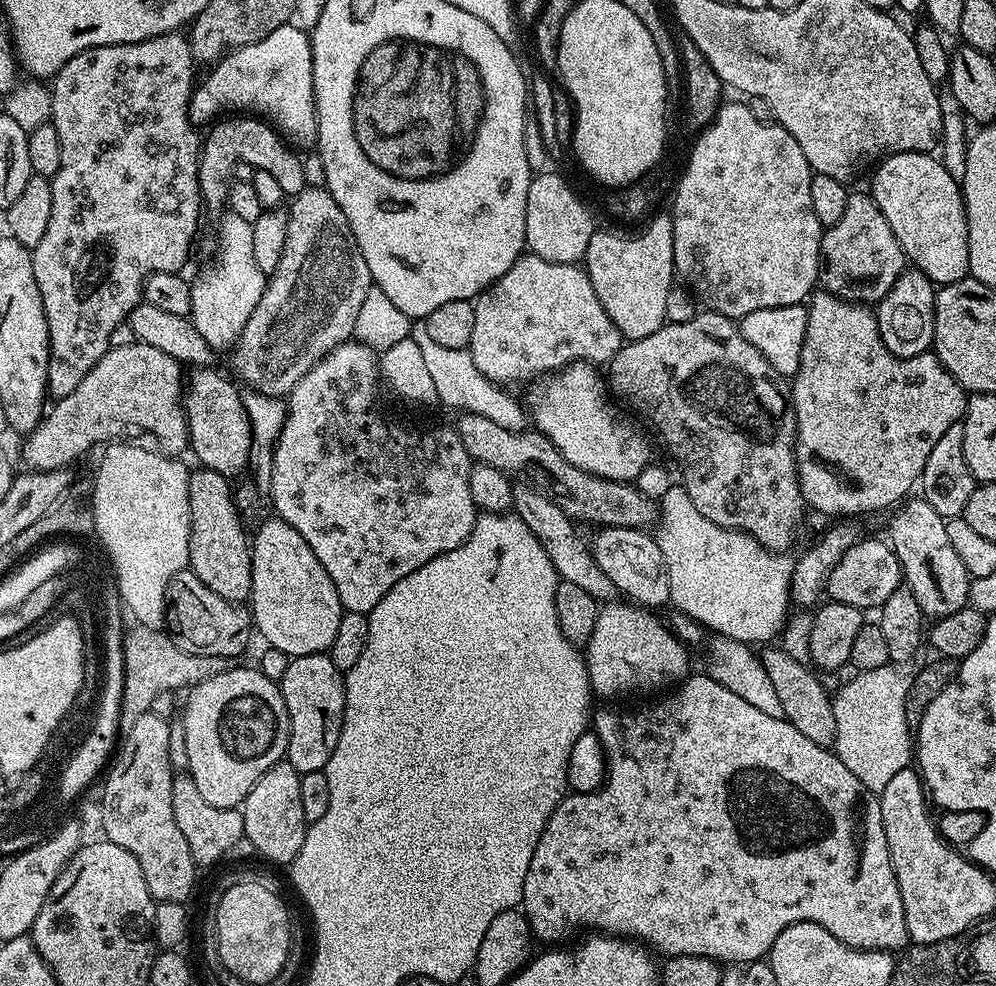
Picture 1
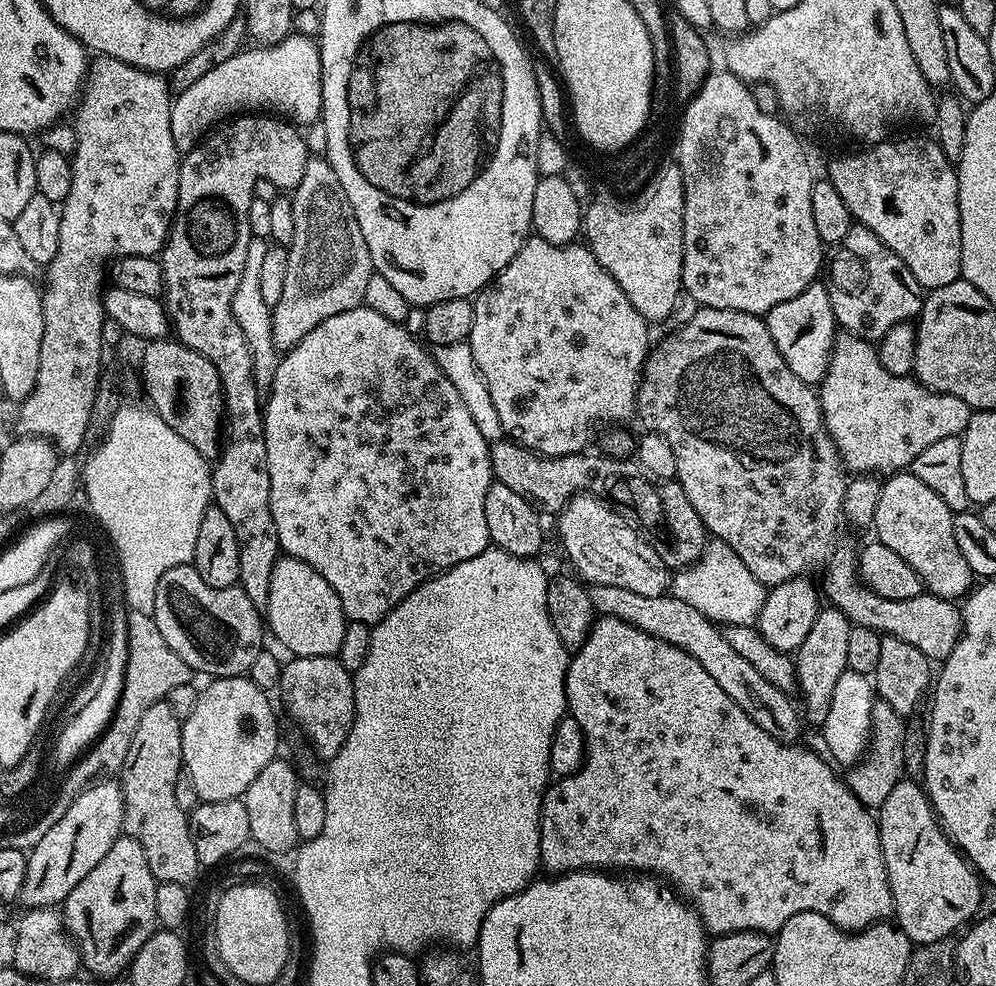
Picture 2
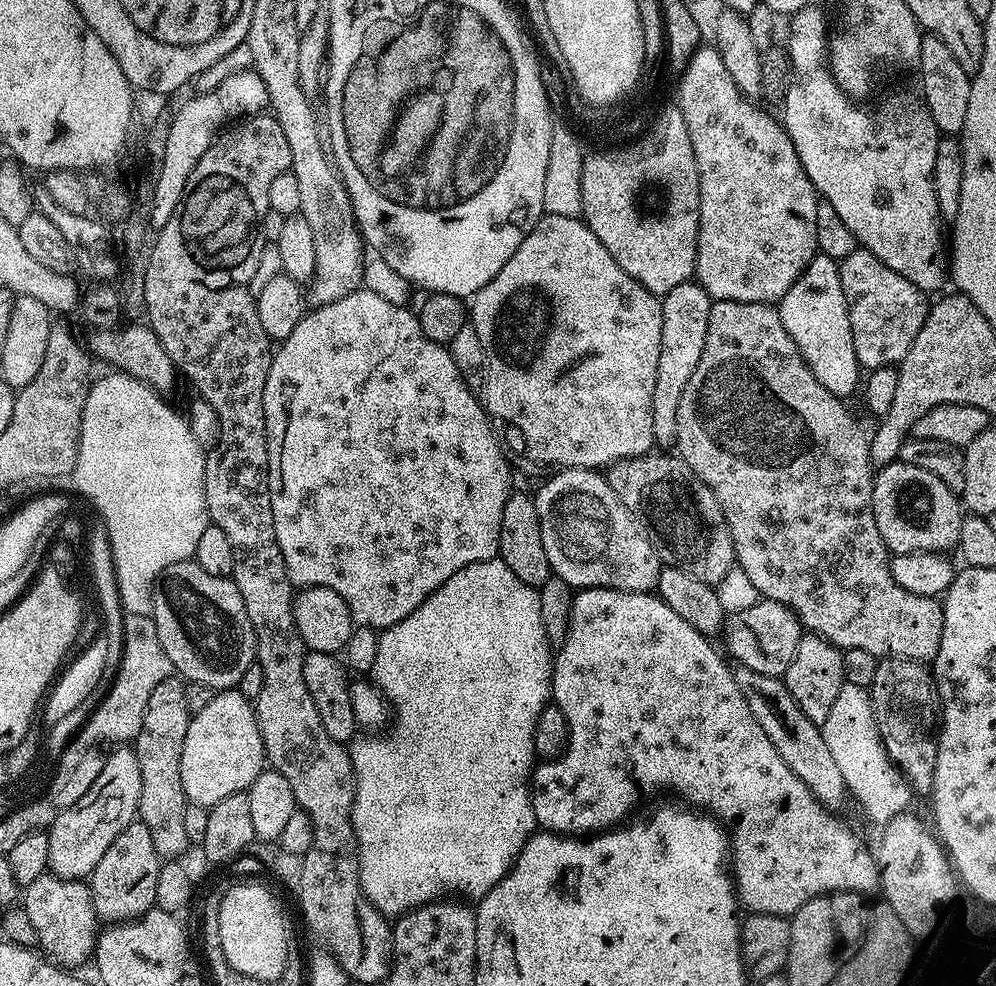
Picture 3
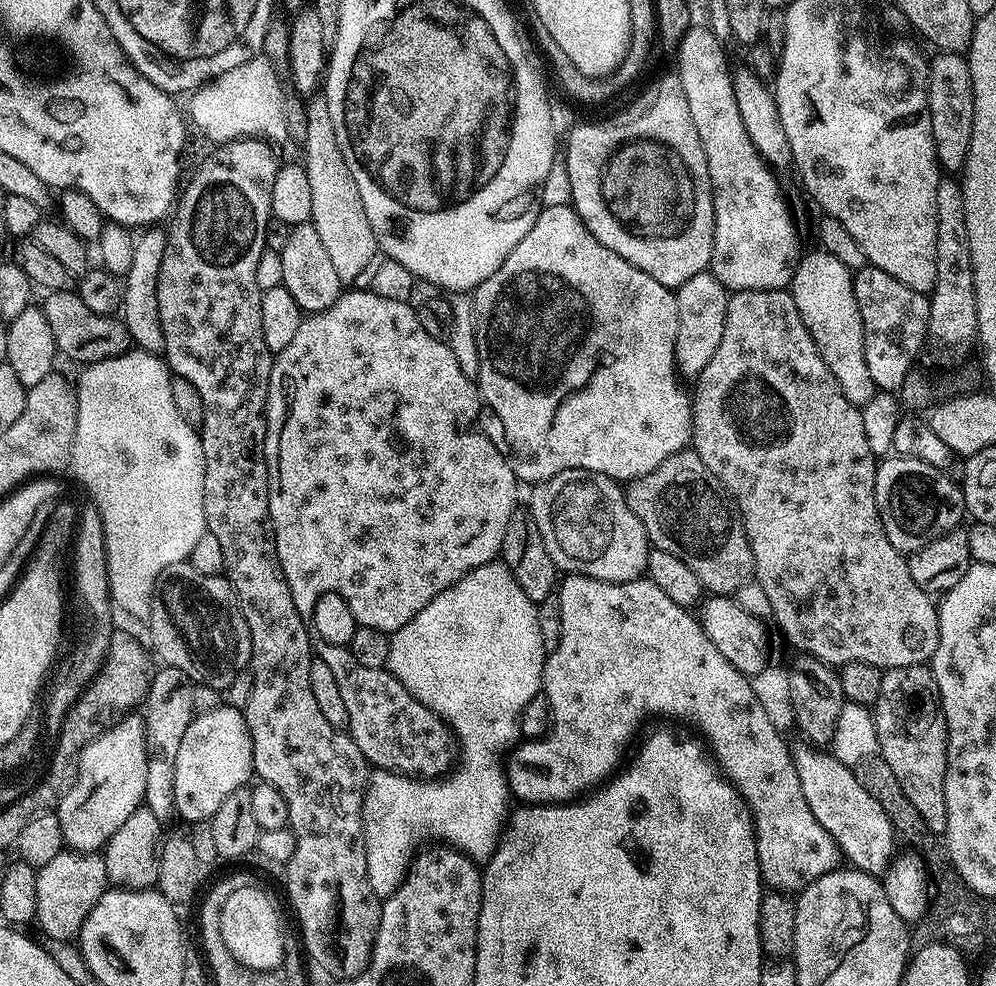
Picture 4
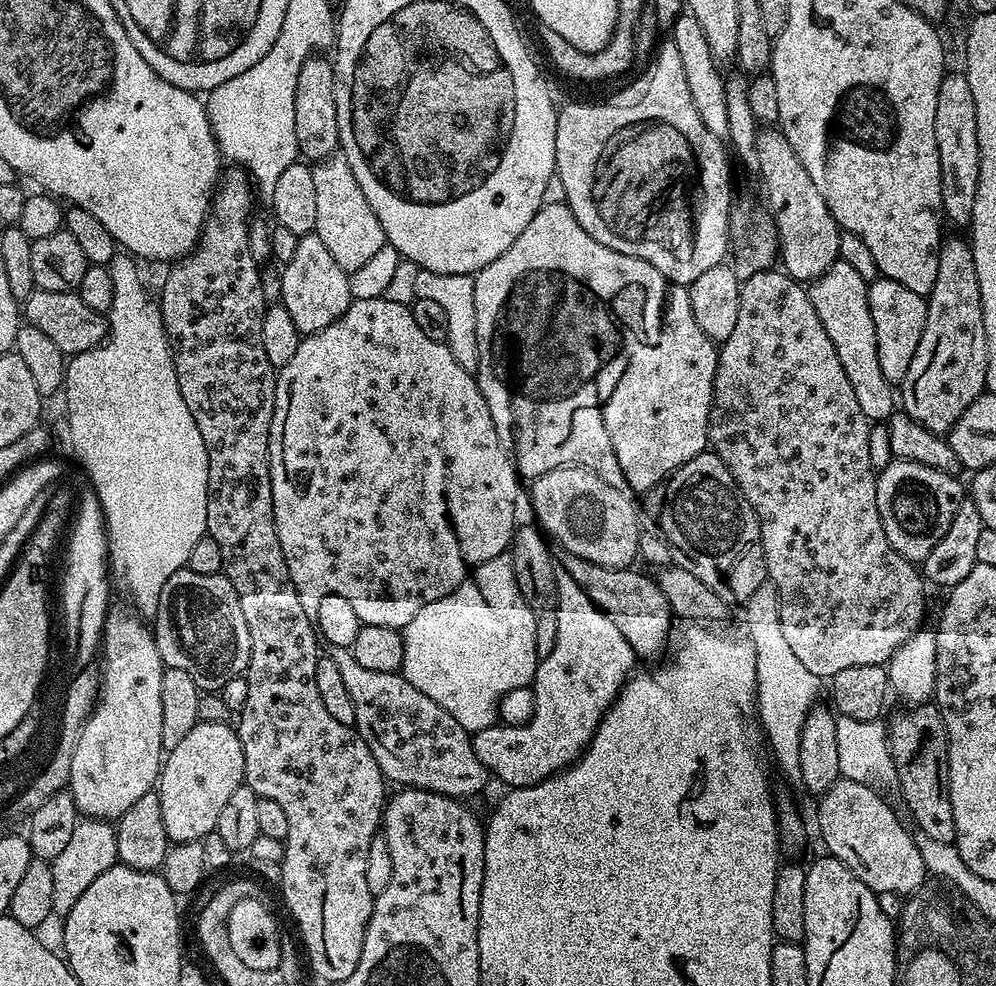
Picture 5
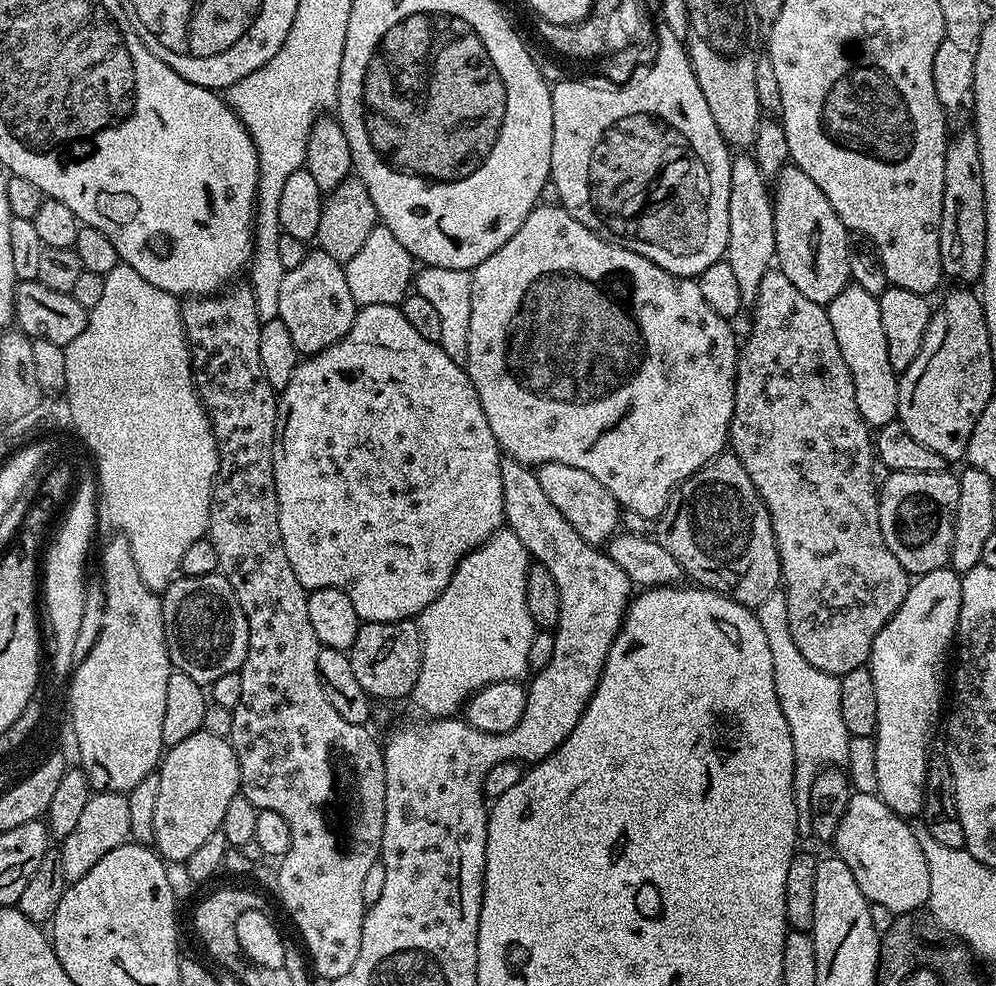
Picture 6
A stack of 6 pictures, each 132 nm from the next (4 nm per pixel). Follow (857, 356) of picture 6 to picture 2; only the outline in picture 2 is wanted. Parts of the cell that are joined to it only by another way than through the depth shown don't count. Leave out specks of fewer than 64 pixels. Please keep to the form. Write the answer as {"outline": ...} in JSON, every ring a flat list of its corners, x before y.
{"outline":[[814,282,802,294,786,302,778,302,778,306,766,313,766,323,770,338,774,338,774,346,778,346,778,354,786,358,786,366,790,366,790,370,806,383,819,385,828,369,838,335,836,315,828,288,820,285,820,282]]}

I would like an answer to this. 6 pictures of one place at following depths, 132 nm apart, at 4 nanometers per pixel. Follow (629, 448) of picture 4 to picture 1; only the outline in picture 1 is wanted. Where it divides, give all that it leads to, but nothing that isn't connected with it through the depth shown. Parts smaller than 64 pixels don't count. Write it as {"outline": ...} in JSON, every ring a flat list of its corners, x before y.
{"outline":[[522,254,516,259,514,266,510,266,510,270,506,270,506,274,502,274,502,278,498,278,490,287,485,288,479,296,475,297,474,303,476,305,474,310,474,338,470,345,474,366,478,366,478,370,487,380,494,380,501,386,509,386,508,384,514,383,515,380,529,379,528,381,531,381,541,374,552,374,568,364,575,364,580,361,591,362,596,366,607,365,608,361,614,358,614,354,620,349,622,343,620,331,614,326,610,314,606,314,602,302,598,302,598,294,594,294,594,286,590,282,587,271,576,264,546,262,546,258]]}

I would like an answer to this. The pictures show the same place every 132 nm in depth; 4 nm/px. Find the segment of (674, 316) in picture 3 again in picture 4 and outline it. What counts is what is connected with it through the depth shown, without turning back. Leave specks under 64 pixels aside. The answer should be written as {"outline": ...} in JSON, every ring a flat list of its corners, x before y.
{"outline":[[708,270,694,274,694,278,682,282,682,286,675,289,675,293,678,302,676,370,681,377,695,378,704,369,706,362,714,358,714,350,718,350,718,342,722,342,724,315,730,293]]}

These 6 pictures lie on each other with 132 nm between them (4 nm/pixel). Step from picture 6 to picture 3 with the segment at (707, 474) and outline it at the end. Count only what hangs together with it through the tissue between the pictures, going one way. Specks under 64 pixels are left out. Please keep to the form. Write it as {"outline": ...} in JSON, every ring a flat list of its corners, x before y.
{"outline":[[656,455,617,460,607,469,608,485,629,512,638,514,643,527,655,541,656,556,661,565,682,570,706,584,719,585,720,579,733,568,736,554,722,510,712,491,679,455]]}

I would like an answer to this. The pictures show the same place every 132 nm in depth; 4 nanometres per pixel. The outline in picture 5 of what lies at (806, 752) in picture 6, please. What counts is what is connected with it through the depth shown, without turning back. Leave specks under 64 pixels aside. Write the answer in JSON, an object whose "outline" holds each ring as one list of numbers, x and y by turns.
{"outline":[[765,582,750,594,750,598,742,605,744,612,744,628,746,638,751,641,756,651,756,692,758,703,758,720,762,725,763,735,766,737,766,744,772,747,772,752,776,755,776,760,780,763,780,768,789,776,793,782,800,779,800,735,806,722,806,718,812,713,812,709,817,707,820,696,821,677,810,674,806,666,802,666,802,661,790,654,790,645,786,643,786,637,782,634,782,622,780,621,780,599,778,590,771,582]]}

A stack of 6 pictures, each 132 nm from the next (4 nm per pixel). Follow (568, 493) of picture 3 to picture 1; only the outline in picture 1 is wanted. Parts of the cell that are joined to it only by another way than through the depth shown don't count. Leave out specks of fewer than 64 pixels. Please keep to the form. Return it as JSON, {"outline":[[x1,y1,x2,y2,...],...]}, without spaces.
{"outline":[[604,526,597,532,600,533,590,540,590,551,602,574,614,582,617,593,647,610,659,610,663,604,667,605,670,601,670,578,666,578,666,562,662,550,658,550,656,539,639,528]]}

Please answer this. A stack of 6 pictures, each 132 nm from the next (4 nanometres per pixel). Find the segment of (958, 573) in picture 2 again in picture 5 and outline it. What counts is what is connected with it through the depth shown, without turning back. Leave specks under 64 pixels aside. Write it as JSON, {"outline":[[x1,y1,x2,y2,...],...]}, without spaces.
{"outline":[[896,460,879,469,876,478,876,501,878,514,882,518,882,530,890,538,890,546,902,554,902,558,923,562,926,554,938,546,942,534,950,530,958,506,966,498,966,488,954,476,947,476,926,466]]}

